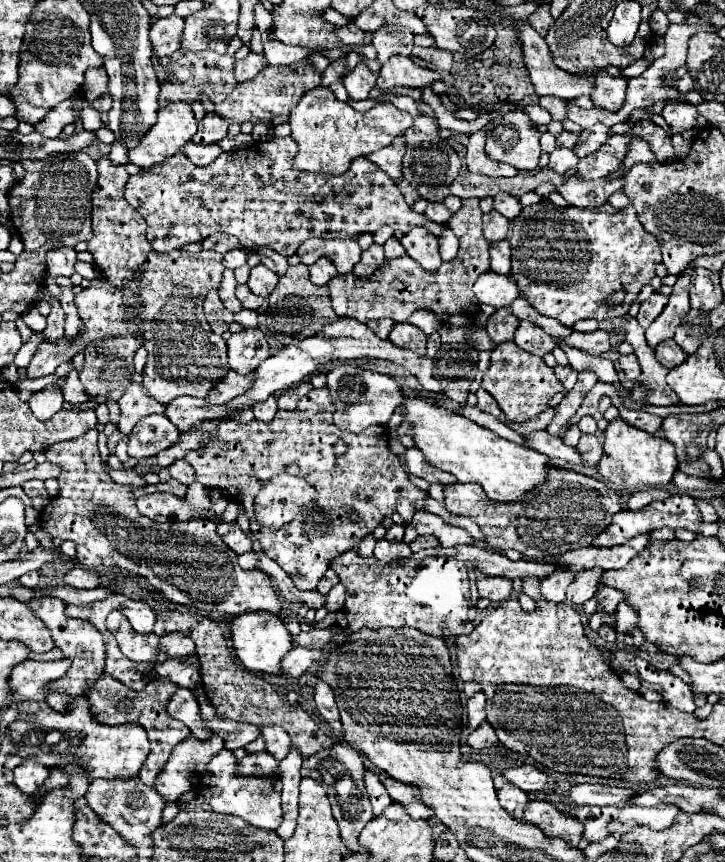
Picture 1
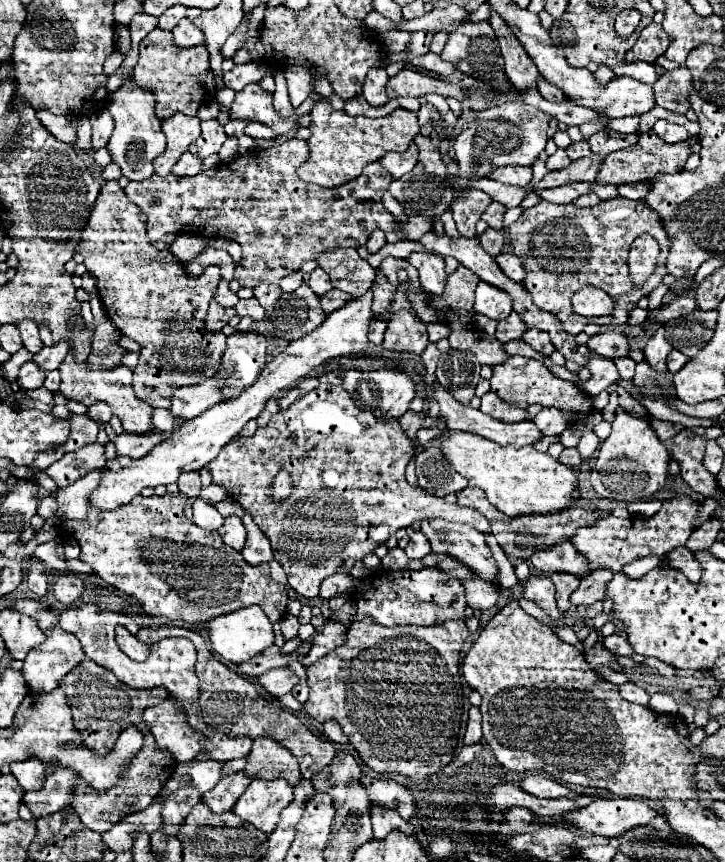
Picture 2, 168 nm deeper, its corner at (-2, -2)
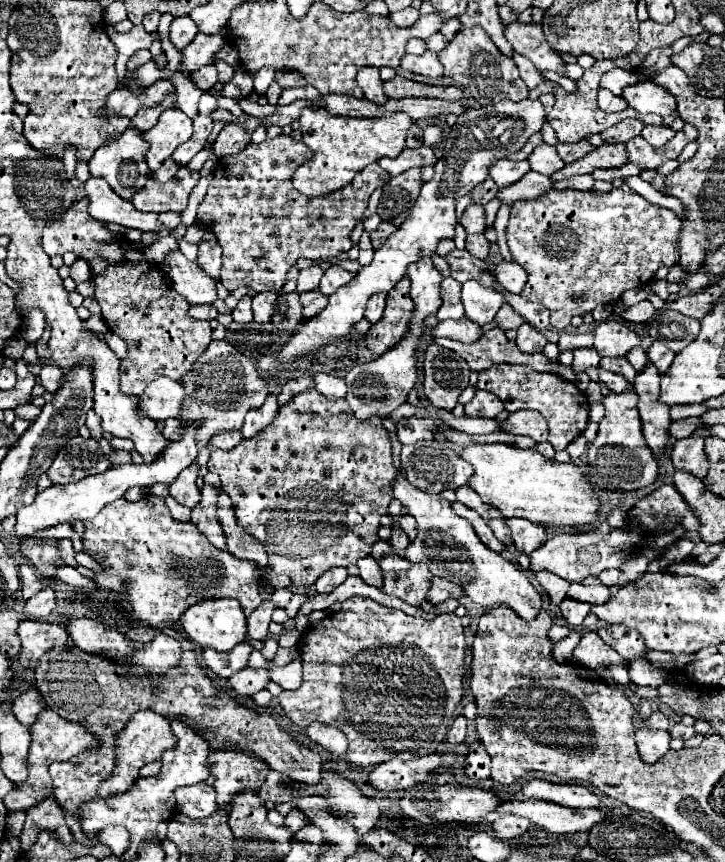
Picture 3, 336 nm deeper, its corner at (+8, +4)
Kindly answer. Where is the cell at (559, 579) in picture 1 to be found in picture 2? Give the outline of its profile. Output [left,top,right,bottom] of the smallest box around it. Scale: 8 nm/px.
[550,572,580,612]

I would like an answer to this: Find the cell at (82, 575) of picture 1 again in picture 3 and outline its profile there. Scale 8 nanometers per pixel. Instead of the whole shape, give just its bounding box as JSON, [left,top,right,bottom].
[24,588,56,620]

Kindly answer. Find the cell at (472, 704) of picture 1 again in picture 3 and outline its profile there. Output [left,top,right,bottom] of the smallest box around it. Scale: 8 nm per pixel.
[448,716,466,744]

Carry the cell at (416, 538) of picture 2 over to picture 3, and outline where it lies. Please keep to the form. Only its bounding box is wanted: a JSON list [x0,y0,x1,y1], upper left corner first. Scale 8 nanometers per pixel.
[390,526,408,550]

